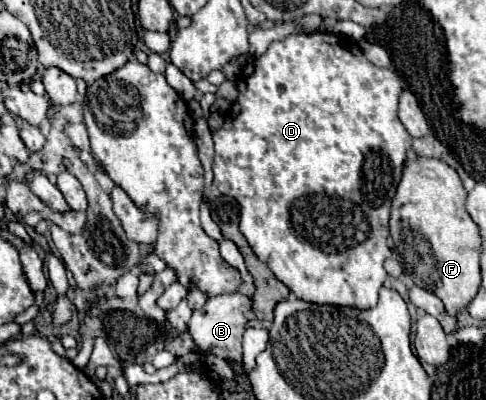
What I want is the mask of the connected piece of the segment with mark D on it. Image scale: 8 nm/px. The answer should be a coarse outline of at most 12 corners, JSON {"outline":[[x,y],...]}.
{"outline":[[292,33],[242,67],[214,185],[304,301],[378,303],[400,77]]}

